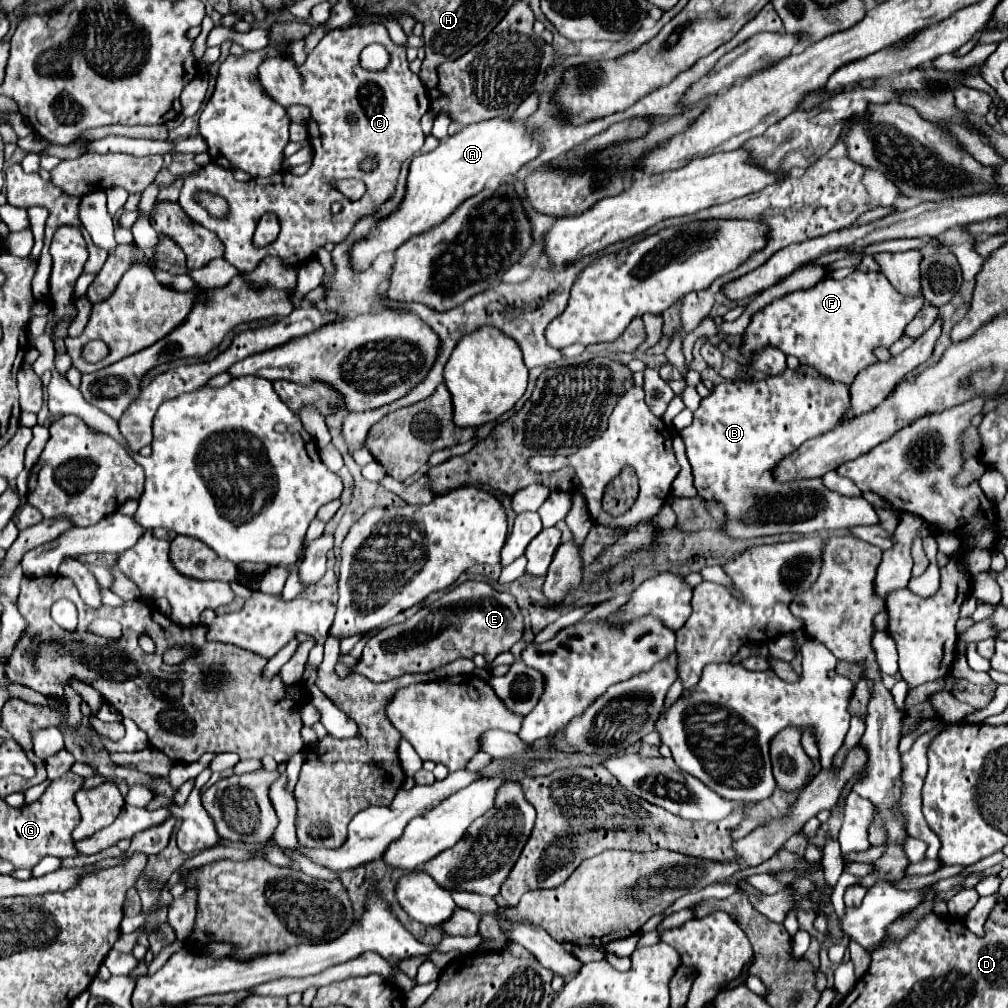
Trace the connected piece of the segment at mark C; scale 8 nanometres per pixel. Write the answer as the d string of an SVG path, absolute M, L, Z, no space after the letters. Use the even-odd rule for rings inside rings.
M358 24L330 30L308 56L302 68L298 68L290 56L276 56L260 64L258 80L274 102L284 106L302 104L310 108L308 134L314 148L310 170L304 176L278 172L268 178L258 176L248 182L236 182L230 170L208 164L200 168L198 176L184 182L178 200L192 222L206 226L222 240L222 258L240 273L253 271L260 264L260 256L276 256L290 266L300 266L304 260L316 256L320 246L326 242L344 242L358 220L376 214L378 206L392 198L402 162L412 158L424 144L426 134L420 128L420 116L430 106L424 84L420 82L418 74L408 68L406 46L394 44L388 32L380 28L380 24ZM374 42L384 44L388 52L392 52L392 64L388 64L384 72L364 72L364 68L358 66L360 52ZM350 114L356 116L356 122L348 120ZM370 152L380 152L378 166L376 170L364 172L360 170L360 162L366 156L374 156ZM336 178L362 180L368 188L364 198L354 202L342 196L328 184ZM202 190L224 196L230 208L228 214L222 218L210 216L206 208L196 200L196 194ZM332 202L342 204L342 212L336 216L330 214ZM268 208L276 208L282 232L272 244L260 248L258 252L258 248L252 244L252 236L260 216L266 214Z

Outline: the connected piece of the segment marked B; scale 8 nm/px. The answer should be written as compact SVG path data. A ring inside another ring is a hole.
M800 364L798 370L784 370L778 376L770 376L760 382L722 382L712 388L710 396L700 402L700 408L694 412L694 420L688 428L680 432L686 444L686 456L692 466L694 488L698 496L706 502L716 502L724 508L726 520L722 532L732 540L738 538L758 538L784 532L812 534L820 530L840 530L852 526L870 526L878 524L878 514L872 504L862 496L848 498L834 490L828 490L822 484L822 478L780 482L774 478L774 468L780 460L792 454L806 440L820 436L832 430L836 424L844 422L844 416L850 408L850 392L844 382L834 382L822 376L812 366Z

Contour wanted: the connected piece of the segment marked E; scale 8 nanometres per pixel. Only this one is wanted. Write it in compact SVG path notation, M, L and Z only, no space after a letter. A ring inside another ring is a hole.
M468 580L448 590L440 600L424 606L402 624L372 634L364 646L362 658L354 668L336 666L340 678L356 672L372 682L388 682L402 674L426 674L458 658L474 658L482 654L492 662L498 654L510 650L524 632L522 612L508 592L498 592L486 580Z

